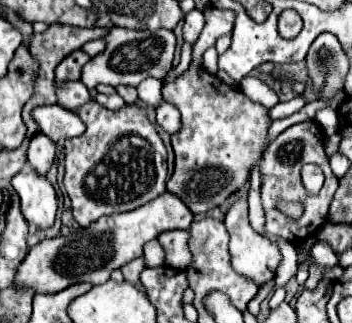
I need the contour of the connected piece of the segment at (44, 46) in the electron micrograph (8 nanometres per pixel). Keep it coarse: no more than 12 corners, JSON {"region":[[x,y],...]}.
{"region":[[53,25],[31,39],[39,63],[35,95],[23,107],[27,137],[39,131],[37,105],[55,103],[55,67],[107,27]]}

